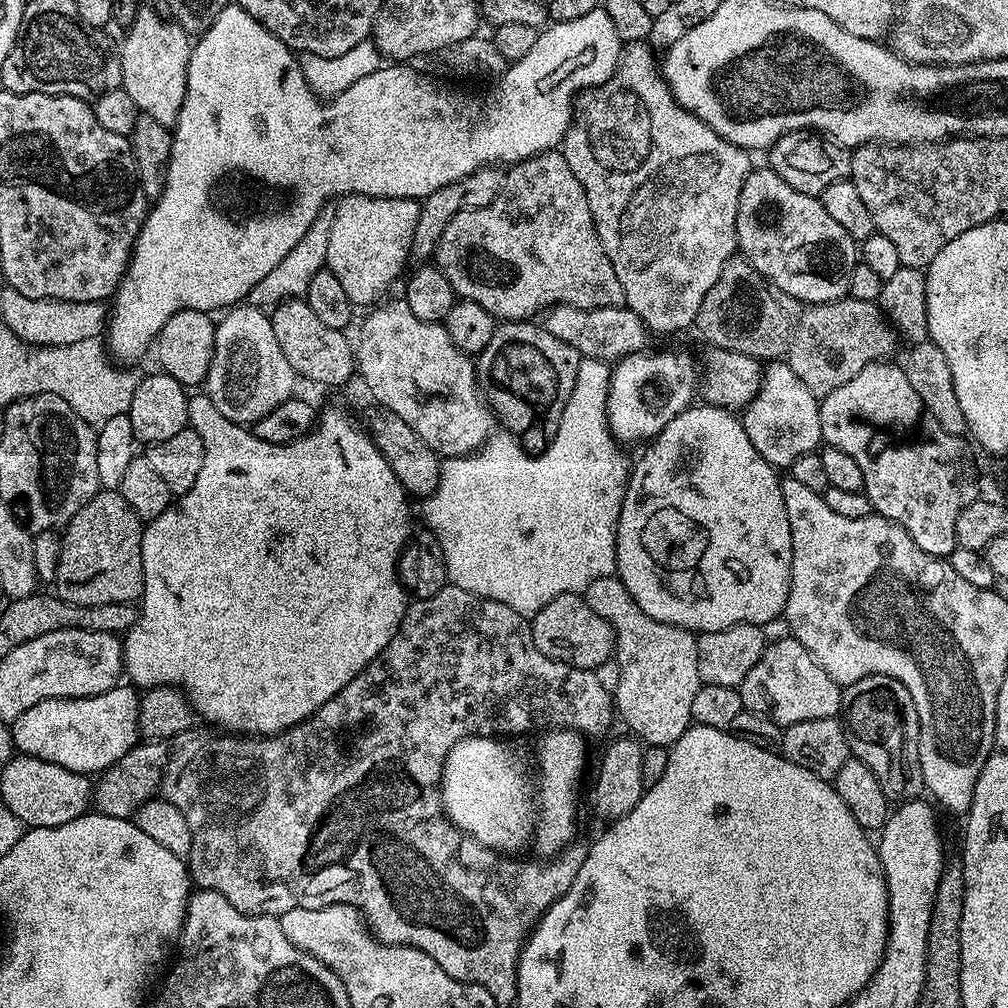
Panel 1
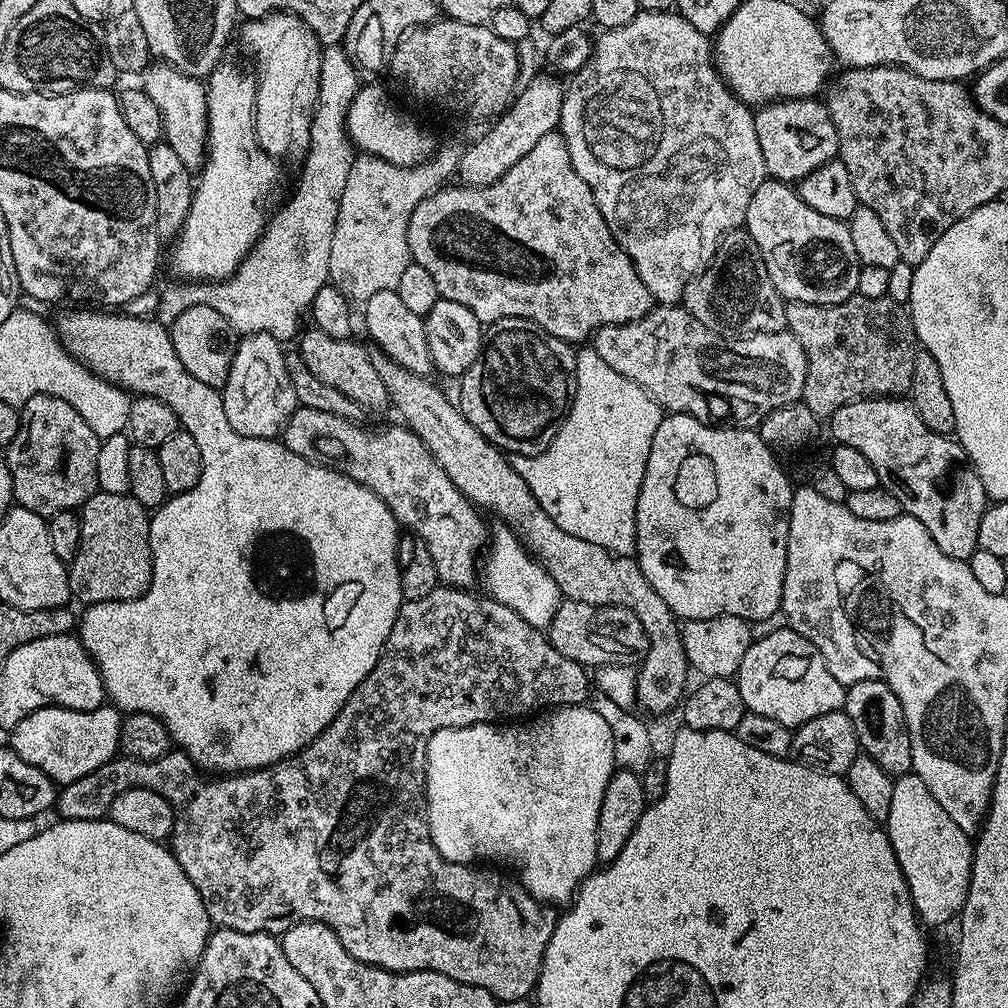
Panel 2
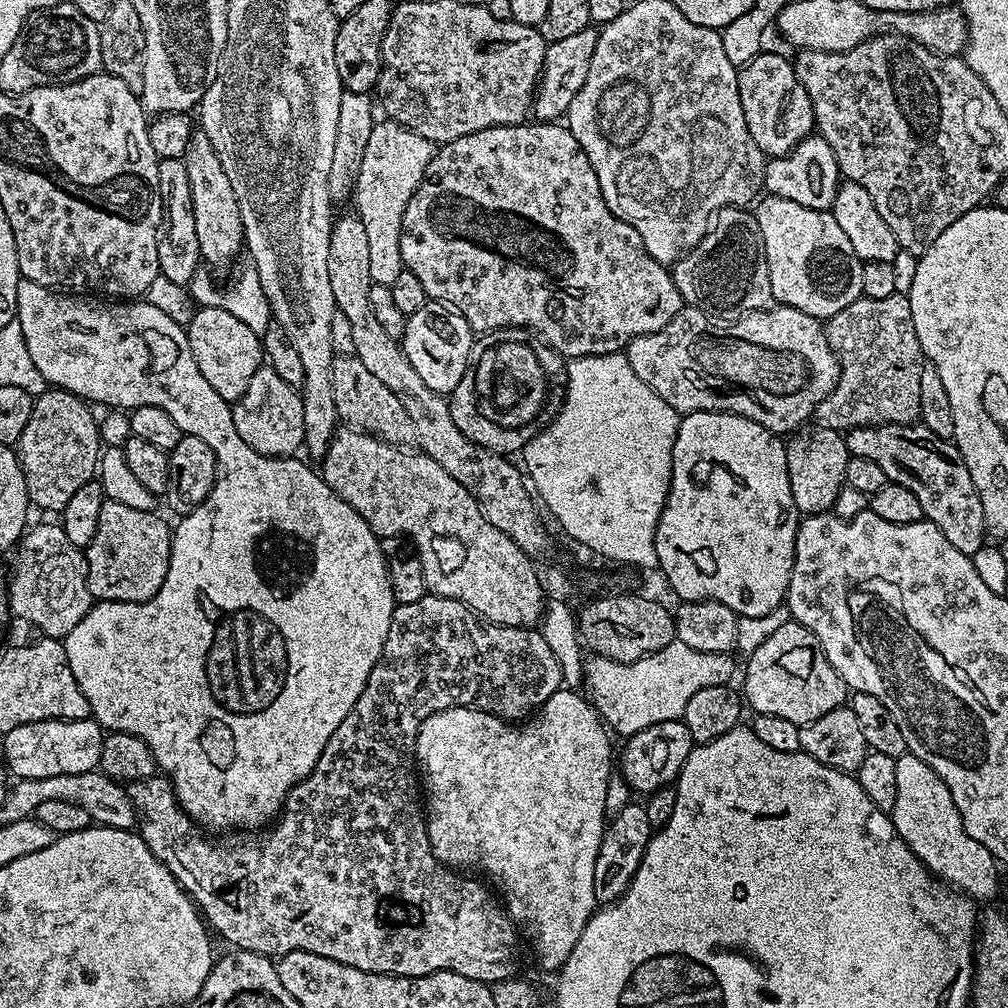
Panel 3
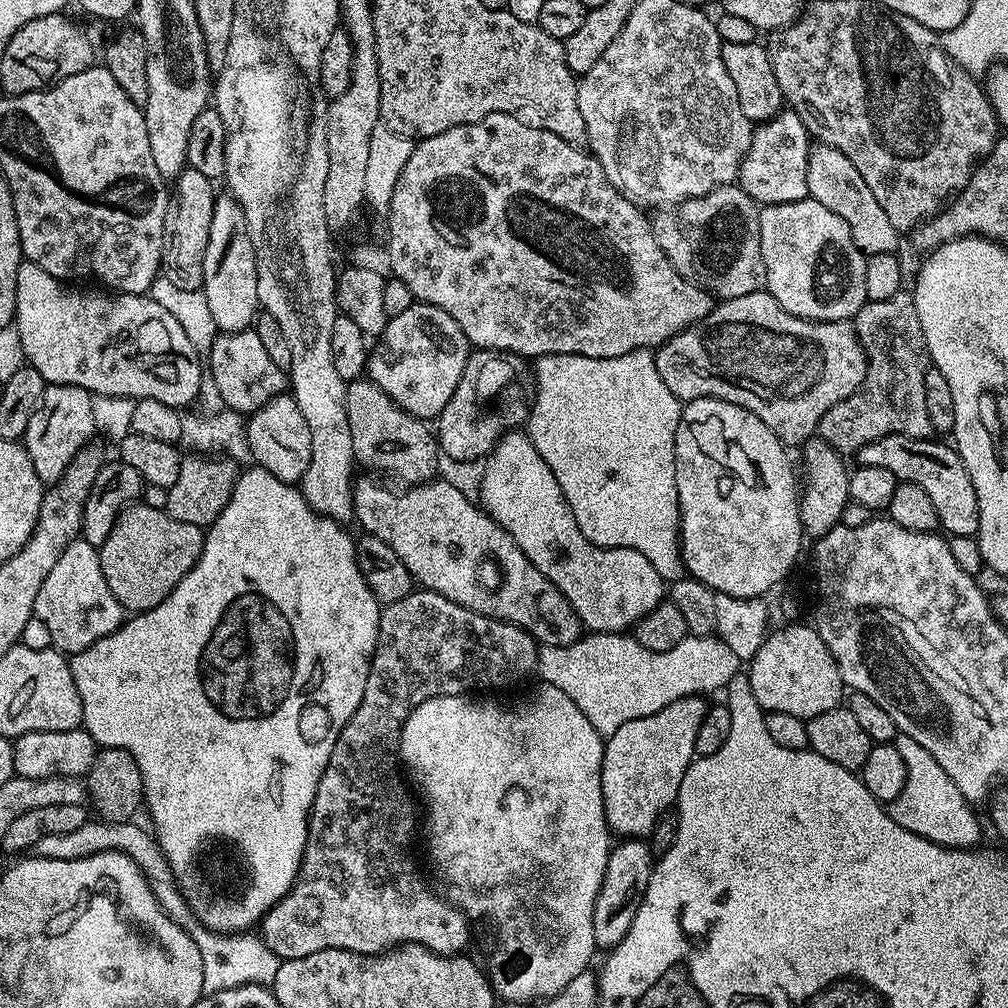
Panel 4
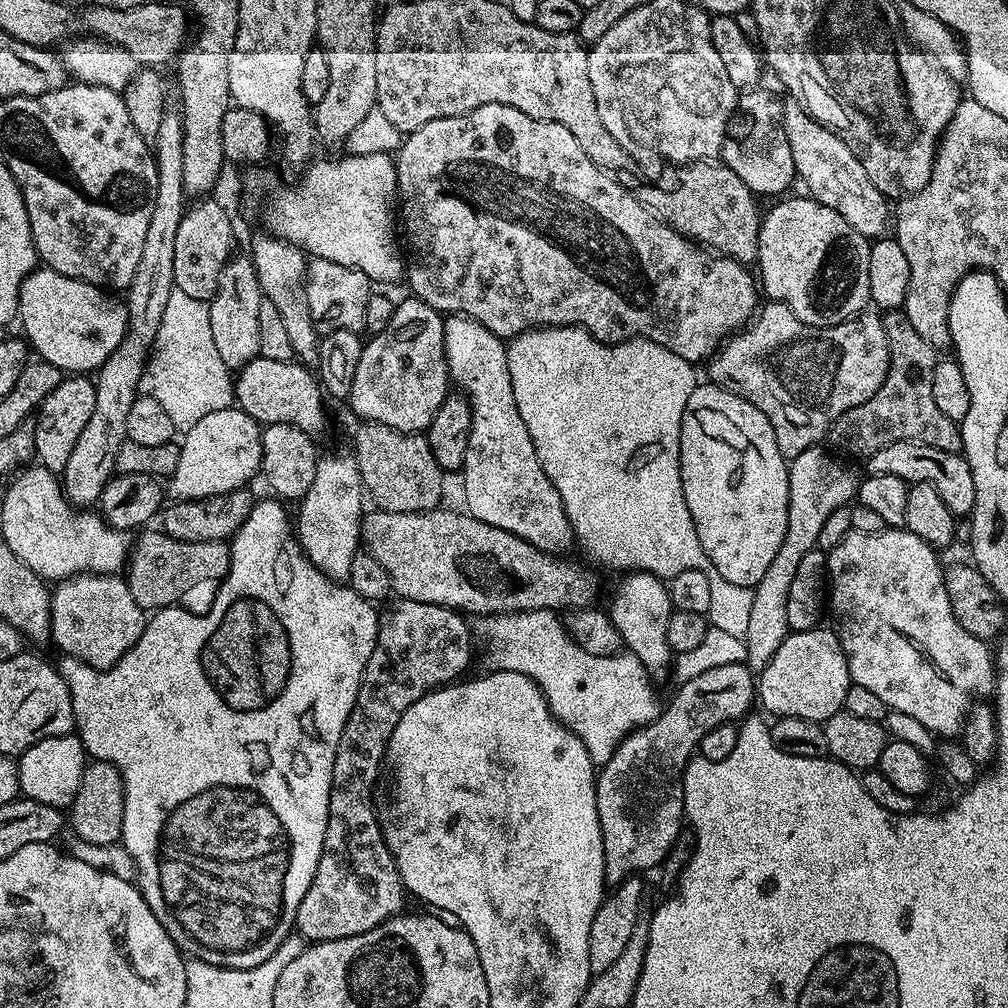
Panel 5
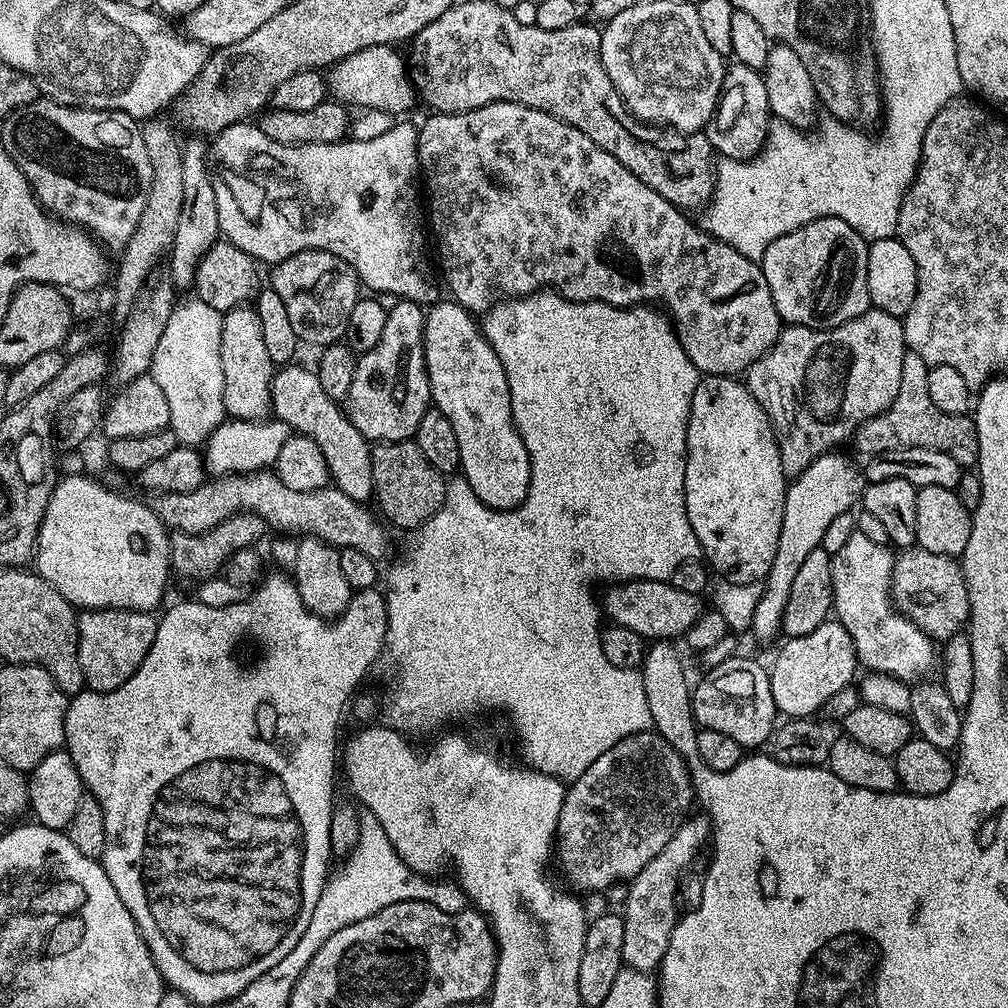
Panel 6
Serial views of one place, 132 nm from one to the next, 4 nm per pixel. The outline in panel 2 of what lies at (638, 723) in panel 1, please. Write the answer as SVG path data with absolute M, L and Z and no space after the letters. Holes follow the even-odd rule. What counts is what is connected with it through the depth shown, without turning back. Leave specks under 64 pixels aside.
M379 350L373 351L371 358L374 370L378 370L378 378L382 378L382 386L386 386L391 407L396 407L401 416L397 417L422 438L438 466L446 470L450 482L454 482L465 498L485 513L493 512L504 519L501 521L516 533L531 556L554 578L563 599L586 602L590 606L618 606L636 613L638 622L642 622L642 630L646 630L648 652L634 676L635 699L648 712L668 712L676 703L677 707L686 692L684 683L690 677L680 624L670 606L662 602L658 590L646 582L646 574L642 574L635 559L607 552L602 546L594 546L594 542L586 542L586 538L566 534L566 530L540 508L530 486L514 470L511 459L477 428L470 426L459 407L448 401L447 394L438 385L398 366L398 362Z

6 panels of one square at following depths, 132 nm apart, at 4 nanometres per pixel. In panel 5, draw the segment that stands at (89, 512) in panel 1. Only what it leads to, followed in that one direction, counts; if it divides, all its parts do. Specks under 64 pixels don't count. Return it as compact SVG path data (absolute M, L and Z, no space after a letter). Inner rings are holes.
M144 530L135 537L126 565L126 579L134 602L145 610L159 610L179 605L183 596L191 594L203 584L219 582L228 575L232 549L225 541L186 542L170 538L164 531Z

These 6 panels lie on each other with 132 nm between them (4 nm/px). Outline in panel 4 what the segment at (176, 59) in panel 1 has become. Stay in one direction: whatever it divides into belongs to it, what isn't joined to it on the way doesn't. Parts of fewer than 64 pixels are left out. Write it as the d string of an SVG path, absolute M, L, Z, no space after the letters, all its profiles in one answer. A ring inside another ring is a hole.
M231 194L217 195L214 202L214 218L210 218L210 242L206 242L202 291L220 332L242 332L253 327L260 308L258 266L254 242L250 242L246 226L246 214L242 214L242 206Z

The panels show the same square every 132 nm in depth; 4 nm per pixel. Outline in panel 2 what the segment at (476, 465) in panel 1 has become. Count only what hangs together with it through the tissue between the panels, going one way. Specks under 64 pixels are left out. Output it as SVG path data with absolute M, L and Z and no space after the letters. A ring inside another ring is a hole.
M584 346L576 352L576 391L572 394L572 406L554 442L537 456L513 455L512 466L530 486L540 508L546 510L566 534L586 538L586 542L594 542L594 546L602 546L619 556L632 556L636 550L638 494L646 474L646 458L650 458L650 442L654 442L654 430L658 430L661 419L660 405L642 386L630 378L622 378L618 370L610 370L595 347ZM500 526L497 532L495 529L491 533L490 547L482 564L482 584L483 580L491 599L502 602L502 606L510 606L510 610L530 622L530 626L546 630L550 622L554 622L554 614L562 599L558 586L547 570L521 544L516 533L507 526Z

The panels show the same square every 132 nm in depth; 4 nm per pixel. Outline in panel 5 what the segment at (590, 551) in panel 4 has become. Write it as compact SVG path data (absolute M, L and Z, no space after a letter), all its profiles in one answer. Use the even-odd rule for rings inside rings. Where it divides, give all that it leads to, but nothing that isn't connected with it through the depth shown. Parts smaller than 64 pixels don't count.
M452 314L444 322L444 349L449 381L455 387L456 384L460 387L457 389L472 407L470 438L462 469L465 504L463 507L468 515L482 522L490 522L490 526L510 530L510 534L529 540L538 550L553 554L567 553L564 551L574 544L572 527L566 518L562 498L558 498L558 490L554 490L554 482L546 478L546 470L542 470L542 462L538 462L538 450L530 438L530 430L526 430L526 422L522 422L522 414L518 414L518 402L514 402L514 382L510 382L505 341L486 330L482 322L469 316ZM629 571L621 576L624 577L617 582L612 601L606 604L607 614L614 626L618 626L624 648L639 658L653 681L660 682L668 672L668 663L674 659L670 642L666 642L666 622L670 622L674 611L668 585L661 577L649 572Z

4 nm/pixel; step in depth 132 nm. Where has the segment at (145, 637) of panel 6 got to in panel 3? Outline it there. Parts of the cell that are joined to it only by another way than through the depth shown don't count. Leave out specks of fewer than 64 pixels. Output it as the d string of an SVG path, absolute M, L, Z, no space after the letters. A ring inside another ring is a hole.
M56 522L56 524L36 524L33 528L31 525L20 537L14 555L16 555L16 561L12 564L12 581L7 581L6 584L11 615L15 619L17 616L18 619L33 624L40 631L37 633L63 641L64 636L70 634L70 630L74 630L74 626L78 626L82 618L86 618L94 603L86 582L88 563L84 561L84 552L78 546L74 546L70 538L66 538L63 523Z

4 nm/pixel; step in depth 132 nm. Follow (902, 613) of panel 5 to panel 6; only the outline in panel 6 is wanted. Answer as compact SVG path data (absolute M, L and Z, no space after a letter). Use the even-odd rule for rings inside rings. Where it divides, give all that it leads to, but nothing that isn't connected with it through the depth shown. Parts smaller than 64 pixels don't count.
M856 530L837 553L831 555L832 557L832 603L834 605L834 616L840 625L846 630L846 634L850 634L850 638L854 642L854 650L856 651L857 661L861 665L865 664L865 669L868 672L881 672L887 676L893 676L899 680L905 682L916 682L924 676L932 667L937 667L938 664L938 648L931 638L923 632L920 627L916 625L912 620L909 620L907 616L903 616L901 612L898 611L895 604L892 603L892 566L894 563L893 553L888 553L889 549L885 545L879 544L878 542L870 542L870 538L866 538L866 534L862 534L860 531Z

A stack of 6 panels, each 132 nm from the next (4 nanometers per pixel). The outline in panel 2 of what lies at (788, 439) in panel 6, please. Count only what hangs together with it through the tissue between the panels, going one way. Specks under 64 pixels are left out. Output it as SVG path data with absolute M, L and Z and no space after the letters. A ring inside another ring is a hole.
M656 306L653 307L651 312L647 312L645 316L634 322L611 324L605 328L598 328L594 333L594 347L602 358L602 362L606 362L606 366L610 366L610 370L618 370L618 374L622 374L622 378L630 378L638 386L642 386L645 392L660 405L661 409L667 410L669 413L681 412L687 416L692 416L695 420L719 422L724 426L755 429L763 424L764 419L774 410L778 410L787 404L797 403L803 397L804 387L806 386L806 370L808 369L806 350L793 332L787 330L783 332L756 332L753 336L732 338L727 342L722 342L720 333L702 326L702 322L698 322L698 318L694 318L694 314L690 314L683 306Z

